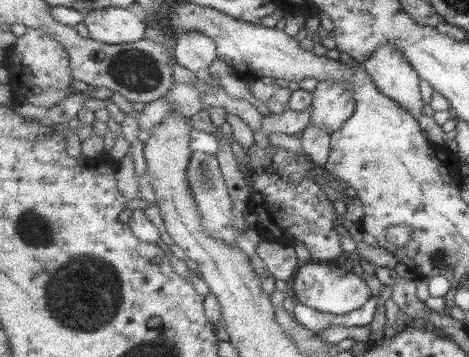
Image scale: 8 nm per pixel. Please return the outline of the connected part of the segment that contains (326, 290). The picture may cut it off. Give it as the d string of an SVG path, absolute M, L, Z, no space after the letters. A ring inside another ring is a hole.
M309 261L298 269L289 284L292 295L290 301L332 314L347 314L359 310L372 297L368 285L362 280L358 269L346 271L334 263Z

